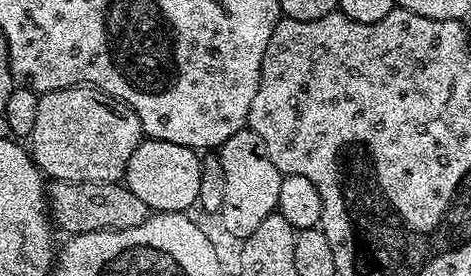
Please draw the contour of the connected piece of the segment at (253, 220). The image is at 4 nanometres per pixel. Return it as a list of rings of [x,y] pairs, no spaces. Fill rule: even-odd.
[[[249,126],[232,134],[232,138],[222,144],[220,155],[224,166],[224,206],[220,219],[235,236],[235,241],[241,242],[277,209],[283,175],[276,166],[272,166],[272,158],[268,158],[268,150],[264,150],[264,138],[260,138],[260,134],[253,132]]]

